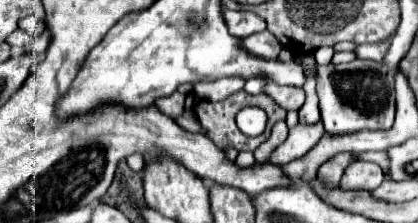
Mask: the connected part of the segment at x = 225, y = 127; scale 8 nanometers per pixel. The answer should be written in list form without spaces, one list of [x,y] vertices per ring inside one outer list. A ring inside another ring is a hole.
[[[238,91],[238,93],[230,95],[228,99],[220,101],[220,103],[198,101],[196,107],[194,107],[194,113],[196,113],[200,125],[204,127],[206,135],[208,135],[214,143],[218,143],[218,147],[226,149],[228,145],[234,145],[238,151],[254,151],[260,143],[264,143],[264,141],[268,139],[272,125],[274,125],[276,121],[282,121],[282,119],[286,117],[286,111],[284,111],[282,107],[278,107],[276,103],[270,103],[270,98],[266,97],[266,95],[248,95],[246,91]],[[248,105],[258,105],[258,107],[266,109],[266,113],[268,113],[268,127],[266,127],[266,131],[264,131],[260,137],[246,137],[246,135],[242,135],[242,131],[238,129],[238,125],[236,125],[236,121],[234,121],[234,119],[236,119],[236,113],[238,113],[242,107],[248,107]]]

